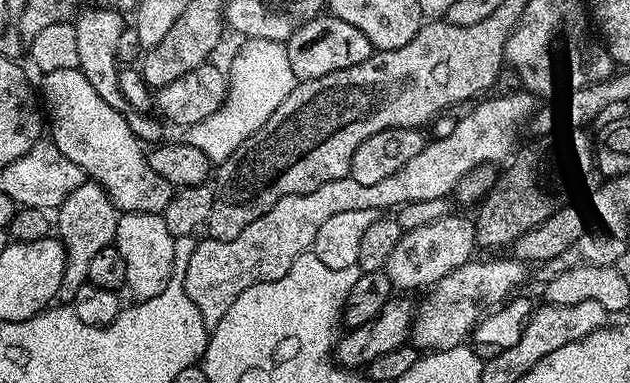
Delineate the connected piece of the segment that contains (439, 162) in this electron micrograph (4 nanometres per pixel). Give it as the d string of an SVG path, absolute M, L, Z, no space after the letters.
M525 90L507 96L491 95L486 99L478 102L483 104L475 103L475 108L455 123L452 134L427 142L424 150L416 154L412 162L400 166L392 178L372 182L372 186L360 186L360 182L349 178L324 182L324 186L303 196L280 198L268 214L252 222L252 226L244 226L236 238L199 239L190 250L190 257L184 265L183 272L186 273L181 273L180 279L207 326L218 325L220 318L228 314L228 306L232 306L232 302L236 302L236 298L252 285L284 278L284 274L292 270L292 262L313 249L316 234L327 218L333 218L343 210L394 210L408 202L446 198L458 187L464 174L486 165L497 165L497 160L505 161L515 151L518 124L525 125L534 115L536 100Z

